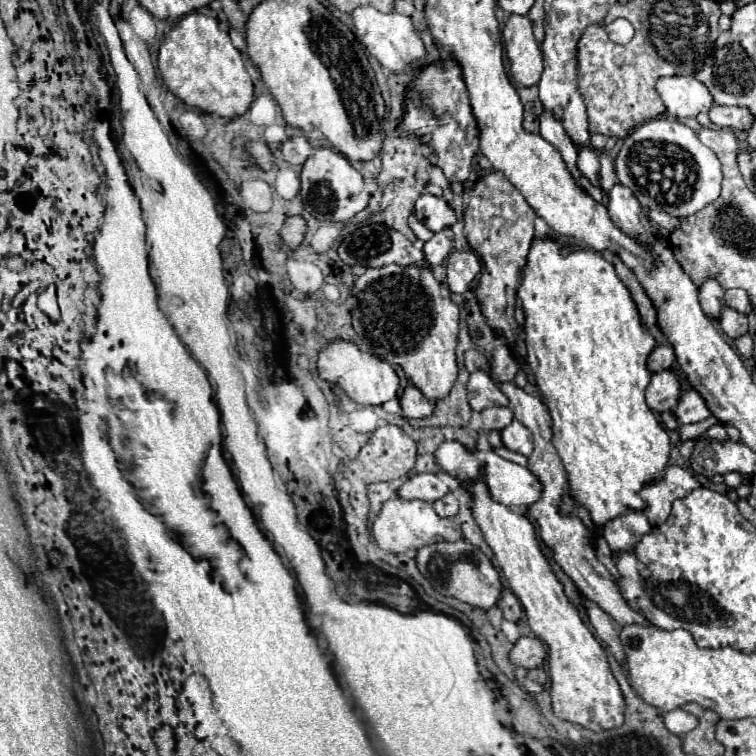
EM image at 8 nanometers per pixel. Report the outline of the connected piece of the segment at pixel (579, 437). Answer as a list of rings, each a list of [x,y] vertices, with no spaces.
[[[550,237],[542,241],[534,239],[522,277],[518,297],[526,313],[528,365],[552,417],[552,445],[568,473],[570,497],[588,509],[596,525],[592,533],[592,547],[596,549],[596,537],[602,535],[606,521],[626,515],[628,511],[644,513],[648,505],[640,499],[642,487],[660,481],[668,467],[670,437],[644,399],[644,391],[652,379],[646,359],[656,347],[656,339],[644,329],[636,303],[618,279],[614,265],[600,253],[582,249],[562,257],[560,243]]]

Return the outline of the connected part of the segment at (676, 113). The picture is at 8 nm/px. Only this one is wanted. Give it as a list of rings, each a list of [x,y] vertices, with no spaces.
[[[662,77],[656,89],[666,111],[676,119],[708,113],[714,105],[712,95],[708,95],[708,89],[696,77]]]

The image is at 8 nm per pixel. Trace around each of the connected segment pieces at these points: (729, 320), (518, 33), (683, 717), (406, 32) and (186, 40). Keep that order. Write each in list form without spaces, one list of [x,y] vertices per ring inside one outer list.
[[[730,307],[722,309],[720,325],[722,325],[722,331],[728,337],[732,337],[732,339],[748,333],[748,319],[746,319],[746,315],[742,315],[742,313],[738,313],[738,311],[730,309]]]
[[[510,15],[502,31],[512,77],[524,87],[536,85],[542,75],[542,51],[534,39],[532,23],[524,15]]]
[[[674,709],[674,711],[664,713],[664,723],[666,723],[670,733],[684,735],[684,733],[688,733],[688,731],[692,731],[696,727],[698,717],[692,715],[692,713],[686,713],[682,709]]]
[[[358,7],[352,13],[352,21],[354,21],[354,27],[356,27],[358,41],[362,41],[364,47],[390,73],[402,73],[404,69],[408,69],[410,65],[414,65],[416,61],[420,61],[426,55],[424,41],[420,39],[410,17],[406,17],[406,15],[400,15],[400,13],[388,13],[386,15],[386,13],[380,13],[378,9],[374,9],[374,7]]]
[[[188,13],[170,31],[160,47],[158,69],[178,99],[204,113],[234,119],[244,115],[254,101],[254,85],[240,51],[232,45],[230,35],[218,27],[218,21],[204,13]]]

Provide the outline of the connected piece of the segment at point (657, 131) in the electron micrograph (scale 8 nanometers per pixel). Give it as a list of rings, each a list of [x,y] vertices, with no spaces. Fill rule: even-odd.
[[[662,117],[662,119],[652,119],[638,125],[624,139],[624,145],[616,157],[616,177],[636,195],[638,203],[644,209],[664,211],[674,217],[688,217],[720,197],[724,173],[720,167],[720,159],[716,159],[716,153],[704,147],[704,143],[700,143],[698,135],[690,127],[682,125],[680,121],[670,121]],[[666,143],[678,145],[680,153],[664,161],[664,149],[660,149],[660,145],[666,145]],[[682,153],[688,153],[686,159],[692,159],[692,161],[684,161],[680,157]],[[666,169],[672,169],[674,177],[666,177]]]

